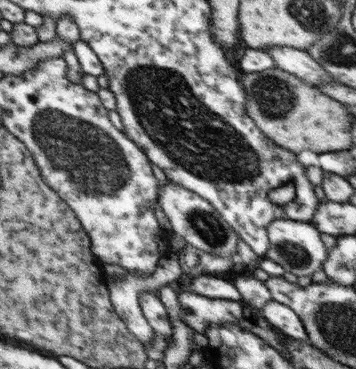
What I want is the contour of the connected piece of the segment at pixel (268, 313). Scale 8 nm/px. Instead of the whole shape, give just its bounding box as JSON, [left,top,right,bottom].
[261,300,308,341]

